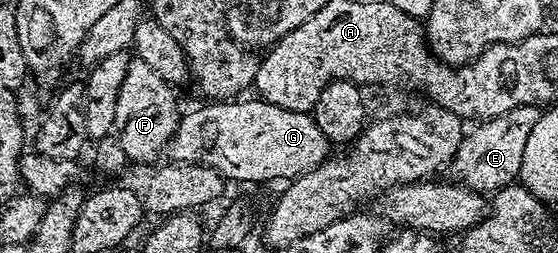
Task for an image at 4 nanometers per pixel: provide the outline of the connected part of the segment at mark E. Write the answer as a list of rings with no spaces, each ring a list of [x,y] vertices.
[[[521,105],[517,109],[509,109],[509,113],[498,115],[492,119],[480,122],[476,131],[468,130],[464,134],[455,158],[449,164],[454,178],[464,187],[480,193],[498,193],[502,187],[510,187],[518,180],[521,173],[521,157],[525,157],[525,145],[529,141],[529,133],[533,133],[533,125],[537,125],[541,111],[533,105]]]

